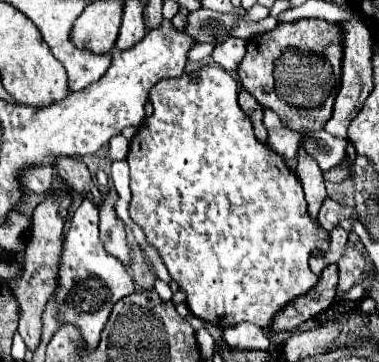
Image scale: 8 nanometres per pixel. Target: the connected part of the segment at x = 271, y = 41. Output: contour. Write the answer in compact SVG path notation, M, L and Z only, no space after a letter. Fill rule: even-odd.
M298 20L280 24L272 32L264 32L248 40L248 52L238 66L242 88L250 92L264 108L280 116L284 126L300 132L316 132L330 120L332 104L340 86L342 64L342 32L326 20ZM282 58L282 96L276 92L274 68Z

